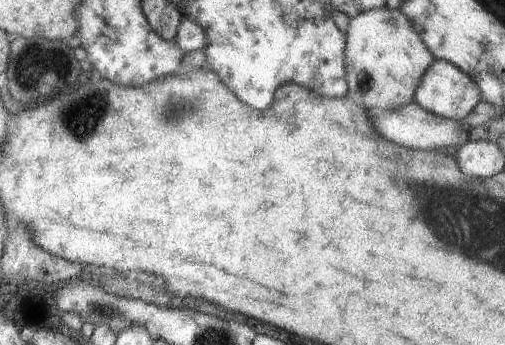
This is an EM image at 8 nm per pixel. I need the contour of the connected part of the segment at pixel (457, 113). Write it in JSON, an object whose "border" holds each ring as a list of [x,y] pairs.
{"border":[[[434,59],[426,68],[415,88],[413,102],[432,114],[445,119],[460,121],[480,102],[480,89],[457,66],[440,59]]]}

